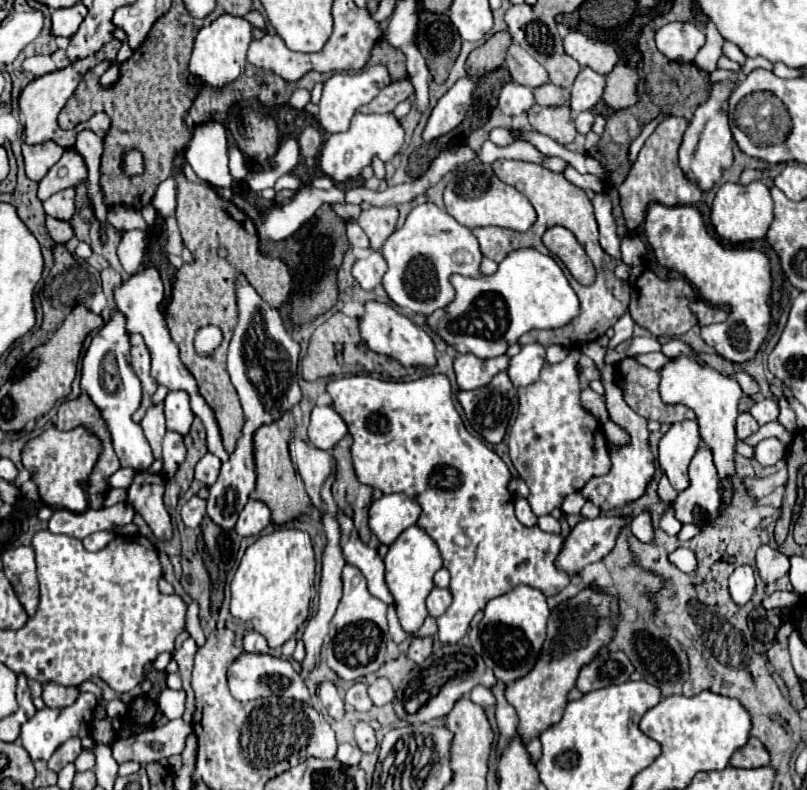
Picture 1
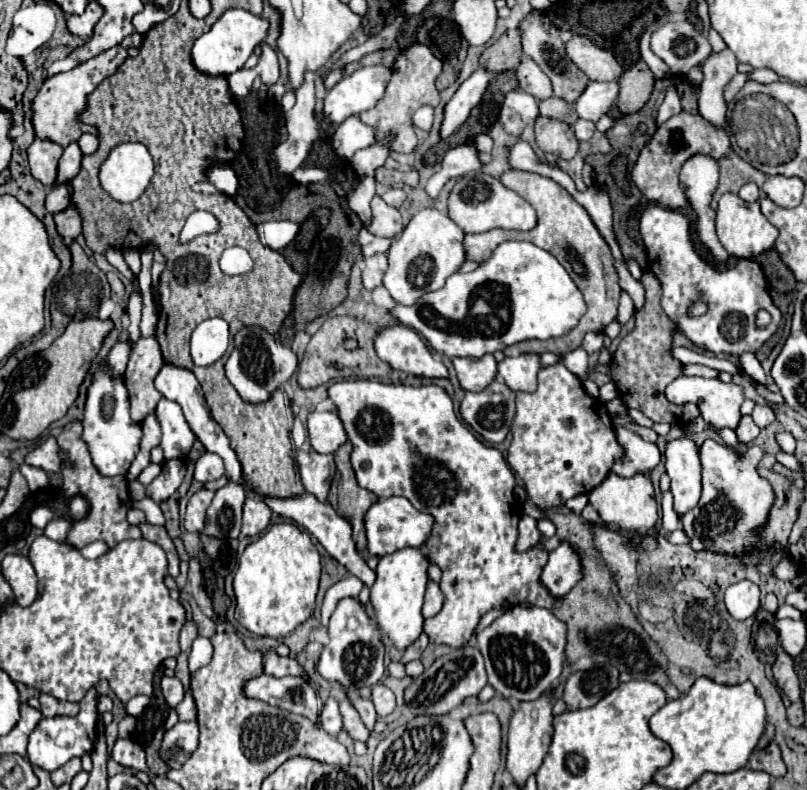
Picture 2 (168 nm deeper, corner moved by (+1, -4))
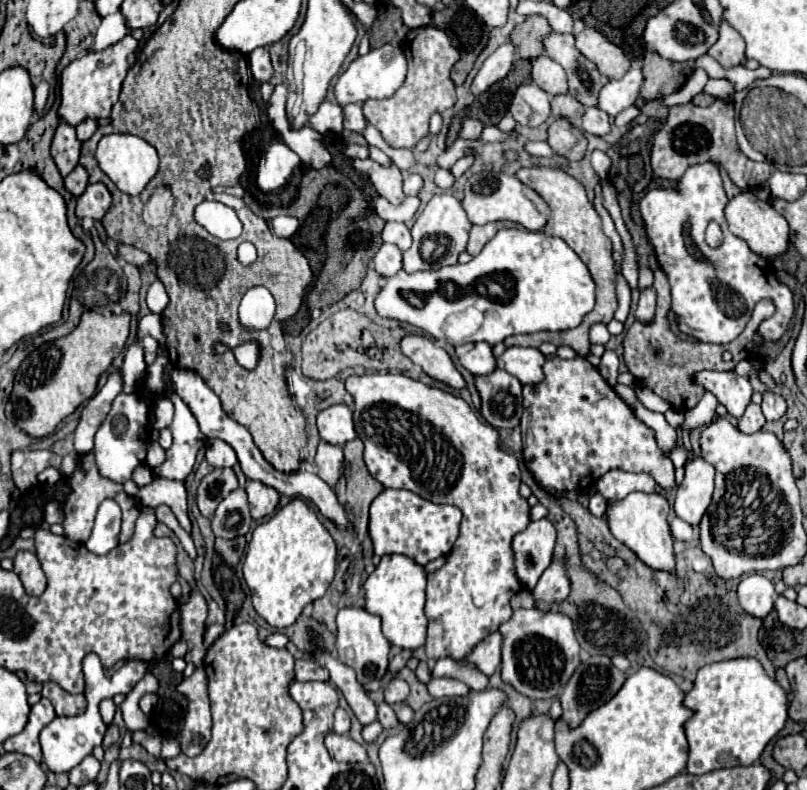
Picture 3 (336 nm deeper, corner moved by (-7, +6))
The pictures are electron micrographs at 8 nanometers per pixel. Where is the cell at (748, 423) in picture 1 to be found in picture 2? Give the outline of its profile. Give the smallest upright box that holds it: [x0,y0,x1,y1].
[736,416,760,444]

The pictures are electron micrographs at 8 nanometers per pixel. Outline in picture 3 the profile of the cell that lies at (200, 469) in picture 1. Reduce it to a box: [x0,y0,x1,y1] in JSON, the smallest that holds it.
[206,440,236,468]

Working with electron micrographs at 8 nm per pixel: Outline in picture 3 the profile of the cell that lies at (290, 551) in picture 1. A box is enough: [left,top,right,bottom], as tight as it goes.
[244,498,336,628]

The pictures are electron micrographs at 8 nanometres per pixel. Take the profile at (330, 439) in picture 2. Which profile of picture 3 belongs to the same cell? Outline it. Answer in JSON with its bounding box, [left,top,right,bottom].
[318,404,356,446]

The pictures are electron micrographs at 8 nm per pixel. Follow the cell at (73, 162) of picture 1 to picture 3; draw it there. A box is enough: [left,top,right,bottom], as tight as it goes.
[76,120,98,142]

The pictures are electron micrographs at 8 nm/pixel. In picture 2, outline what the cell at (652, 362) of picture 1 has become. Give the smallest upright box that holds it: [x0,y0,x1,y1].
[682,364,718,378]

